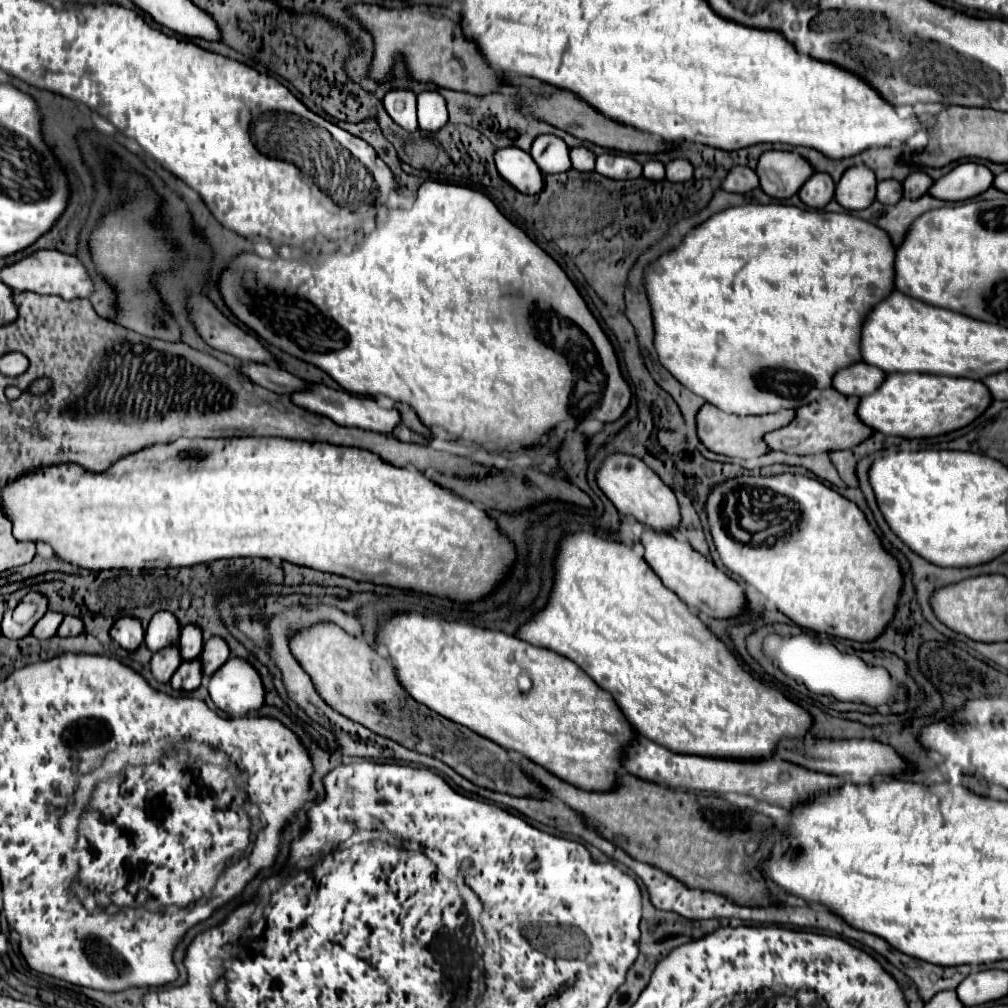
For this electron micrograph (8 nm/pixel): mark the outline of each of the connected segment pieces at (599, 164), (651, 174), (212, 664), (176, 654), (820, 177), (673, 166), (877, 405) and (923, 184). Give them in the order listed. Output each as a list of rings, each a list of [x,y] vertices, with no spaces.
[[[600,154],[596,160],[596,172],[614,180],[628,180],[642,176],[642,164],[626,154]]]
[[[648,160],[644,164],[644,176],[648,180],[662,180],[664,178],[664,164],[660,160]]]
[[[212,636],[212,638],[204,644],[204,650],[202,650],[202,654],[200,654],[204,676],[212,676],[228,658],[230,658],[230,648],[228,648],[228,644],[226,644],[222,638]]]
[[[176,642],[176,644],[170,644],[168,648],[162,648],[160,652],[156,652],[152,656],[150,670],[158,682],[168,682],[172,678],[172,674],[178,670],[180,662],[182,662],[180,660],[180,648]]]
[[[826,172],[812,174],[812,178],[808,178],[808,182],[800,188],[798,196],[810,208],[824,208],[834,196],[834,182],[830,174]]]
[[[676,158],[666,164],[666,178],[670,182],[686,182],[692,178],[692,172],[694,172],[692,164],[684,158]]]
[[[920,372],[888,374],[884,384],[858,406],[860,420],[876,432],[900,438],[932,438],[968,426],[992,404],[988,388],[970,378],[952,378]]]
[[[916,170],[916,172],[912,172],[906,180],[904,180],[904,198],[908,198],[908,200],[918,200],[920,196],[924,196],[926,192],[928,192],[928,188],[932,186],[932,178],[926,174],[926,172],[922,172],[922,170]]]

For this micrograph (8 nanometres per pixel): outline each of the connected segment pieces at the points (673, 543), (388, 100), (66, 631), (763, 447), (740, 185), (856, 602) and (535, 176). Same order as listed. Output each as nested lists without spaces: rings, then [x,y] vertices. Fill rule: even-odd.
[[[644,528],[642,546],[646,550],[646,554],[644,554],[646,562],[660,576],[664,586],[670,588],[690,608],[696,608],[702,616],[736,618],[746,612],[748,602],[746,602],[742,584],[738,584],[728,574],[724,574],[720,568],[716,568],[716,564],[710,562],[706,556],[692,550],[688,542],[680,542],[670,534],[656,534],[656,532]]]
[[[394,88],[384,96],[384,108],[390,118],[400,124],[404,130],[414,132],[416,122],[416,94],[410,88]]]
[[[66,616],[64,622],[60,624],[58,628],[58,636],[60,638],[66,638],[66,636],[78,636],[84,632],[84,624],[80,618],[74,618],[74,616]]]
[[[704,404],[698,412],[698,436],[706,444],[706,448],[716,454],[724,454],[730,458],[760,458],[770,452],[768,444],[764,442],[764,434],[790,424],[794,420],[794,414],[794,410],[780,410],[766,416],[736,416],[722,412],[712,404]]]
[[[736,166],[730,170],[730,174],[726,176],[726,180],[722,182],[722,188],[726,192],[736,192],[736,194],[748,194],[750,190],[760,186],[760,178],[756,176],[756,172],[752,168],[744,168],[744,166]]]
[[[794,474],[732,478],[714,486],[706,512],[724,566],[754,586],[798,626],[816,634],[872,642],[894,620],[904,586],[898,560],[884,550],[878,534],[858,506],[816,478]]]
[[[516,146],[500,148],[496,152],[496,168],[500,176],[522,194],[538,194],[544,186],[544,176],[532,156]]]

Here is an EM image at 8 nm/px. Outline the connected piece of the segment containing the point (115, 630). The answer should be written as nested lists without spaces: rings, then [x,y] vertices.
[[[120,618],[112,626],[110,636],[126,650],[136,650],[144,640],[144,626],[136,618]]]

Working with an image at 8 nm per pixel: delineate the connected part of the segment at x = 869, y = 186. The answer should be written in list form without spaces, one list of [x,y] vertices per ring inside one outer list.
[[[866,166],[848,168],[838,186],[836,186],[836,200],[846,210],[864,210],[876,198],[876,176]]]

